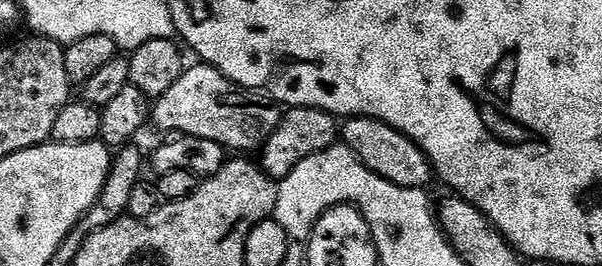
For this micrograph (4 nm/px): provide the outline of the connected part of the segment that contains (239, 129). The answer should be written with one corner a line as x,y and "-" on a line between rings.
201,61
195,64
183,70
180,81
176,81
168,93
153,100
153,126
175,136
191,135
204,137
204,141
216,141
234,153
257,152
280,125
283,108
263,92
236,85
215,67

